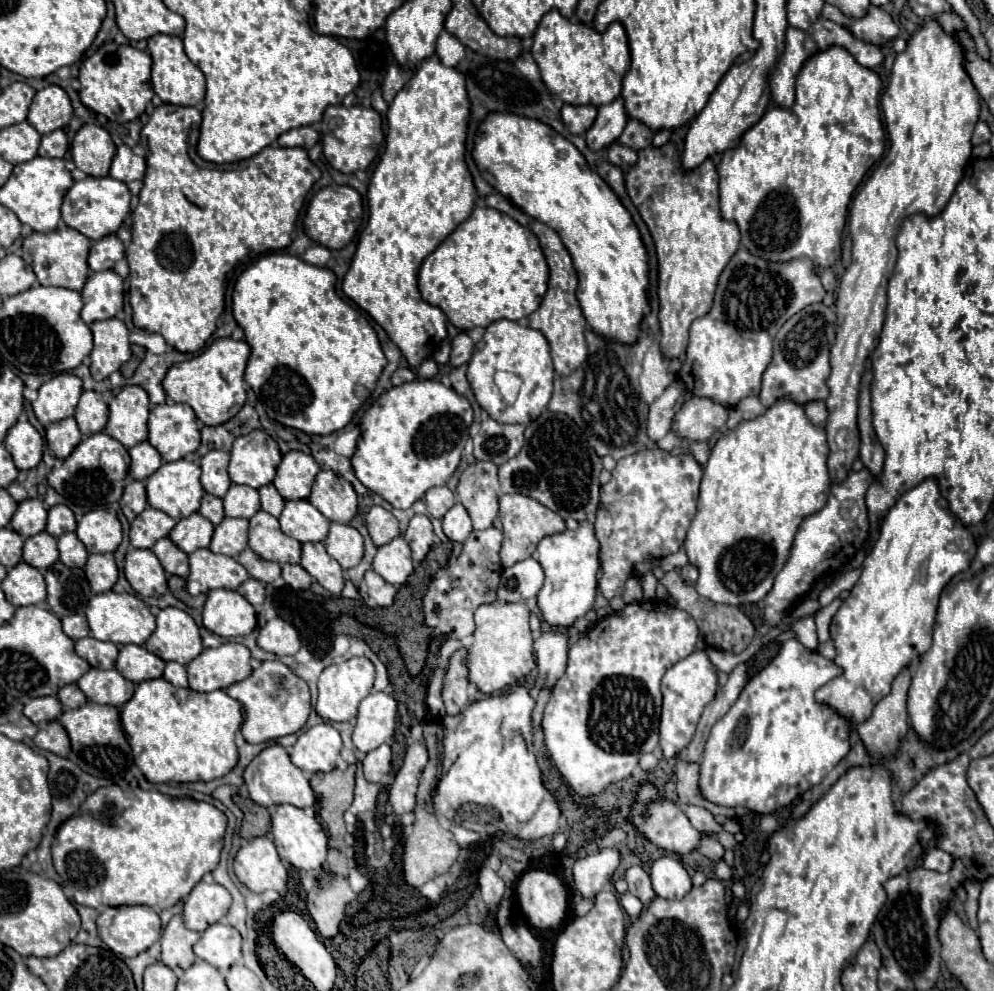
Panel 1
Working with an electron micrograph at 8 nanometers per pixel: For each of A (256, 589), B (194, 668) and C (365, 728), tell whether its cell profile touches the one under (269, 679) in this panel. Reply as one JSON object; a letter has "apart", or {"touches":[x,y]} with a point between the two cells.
{"A":"apart","B":{"touches":[241,680]},"C":"apart"}

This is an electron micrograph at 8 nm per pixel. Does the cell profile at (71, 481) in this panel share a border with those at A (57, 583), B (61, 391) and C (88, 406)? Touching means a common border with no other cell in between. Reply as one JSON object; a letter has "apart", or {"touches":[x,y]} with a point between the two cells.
{"A":"apart","B":"apart","C":{"touches":[93,434]}}

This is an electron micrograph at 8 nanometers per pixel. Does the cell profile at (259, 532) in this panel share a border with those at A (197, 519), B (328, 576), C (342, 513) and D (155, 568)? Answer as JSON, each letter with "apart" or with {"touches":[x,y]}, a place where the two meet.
{"A":"apart","B":{"touches":[301,553]},"C":"apart","D":"apart"}

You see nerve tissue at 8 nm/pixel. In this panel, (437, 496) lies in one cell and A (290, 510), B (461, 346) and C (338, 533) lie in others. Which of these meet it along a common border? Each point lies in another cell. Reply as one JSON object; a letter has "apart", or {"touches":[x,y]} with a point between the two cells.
{"A":"apart","B":"apart","C":"apart"}

